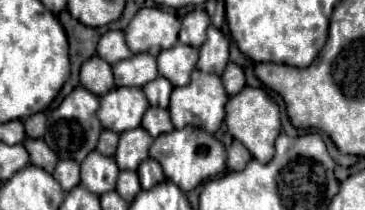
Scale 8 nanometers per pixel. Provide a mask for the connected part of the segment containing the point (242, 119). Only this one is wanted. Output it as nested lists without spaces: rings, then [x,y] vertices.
[[[244,87],[244,91],[232,95],[226,103],[226,125],[228,133],[240,143],[244,143],[244,147],[248,147],[254,159],[258,159],[260,163],[268,163],[268,159],[272,159],[274,141],[276,135],[280,133],[280,111],[278,103],[270,99],[264,89]]]

